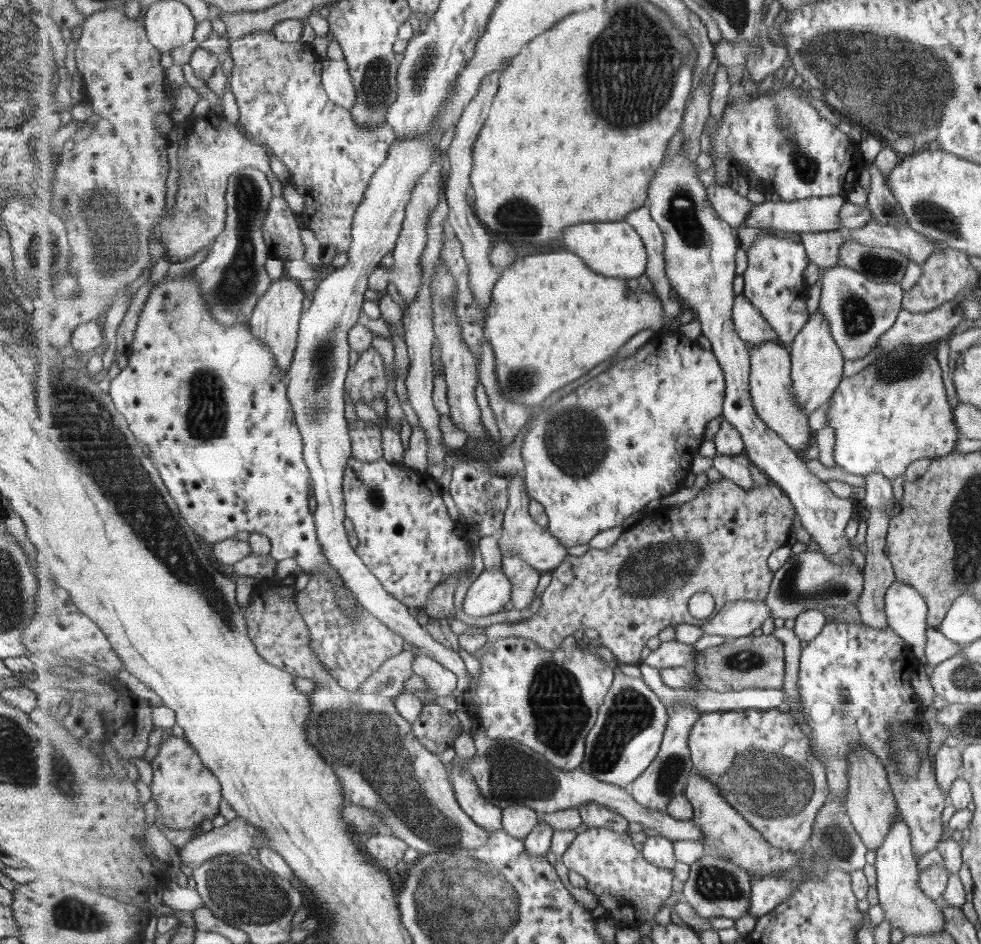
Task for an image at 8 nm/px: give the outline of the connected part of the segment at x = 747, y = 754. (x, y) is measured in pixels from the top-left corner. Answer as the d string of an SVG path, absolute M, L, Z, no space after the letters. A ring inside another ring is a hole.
M745 708L741 711L713 712L701 715L699 721L695 724L690 734L692 761L694 762L694 770L700 772L705 778L708 778L713 784L719 787L720 793L734 806L766 839L773 845L783 850L800 851L809 848L808 842L814 833L814 824L818 817L819 811L823 805L831 798L830 786L826 766L814 754L812 750L811 739L807 732L795 721L795 715L779 712L778 709L769 709L759 711L756 708Z

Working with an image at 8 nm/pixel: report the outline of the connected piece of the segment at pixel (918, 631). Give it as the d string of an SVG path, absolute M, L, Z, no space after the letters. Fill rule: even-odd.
M894 581L886 589L884 599L885 622L893 633L907 642L911 653L925 664L925 604L923 598L907 584Z

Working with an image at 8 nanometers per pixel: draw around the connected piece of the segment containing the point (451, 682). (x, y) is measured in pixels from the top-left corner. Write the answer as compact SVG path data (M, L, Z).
M419 654L413 665L415 674L427 681L427 686L438 696L451 696L458 688L458 675L449 670L443 663L433 658Z

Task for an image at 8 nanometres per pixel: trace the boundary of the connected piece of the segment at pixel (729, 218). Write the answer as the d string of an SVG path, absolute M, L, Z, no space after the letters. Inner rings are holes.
M709 185L708 197L718 215L735 229L744 225L745 219L755 205L729 185Z

